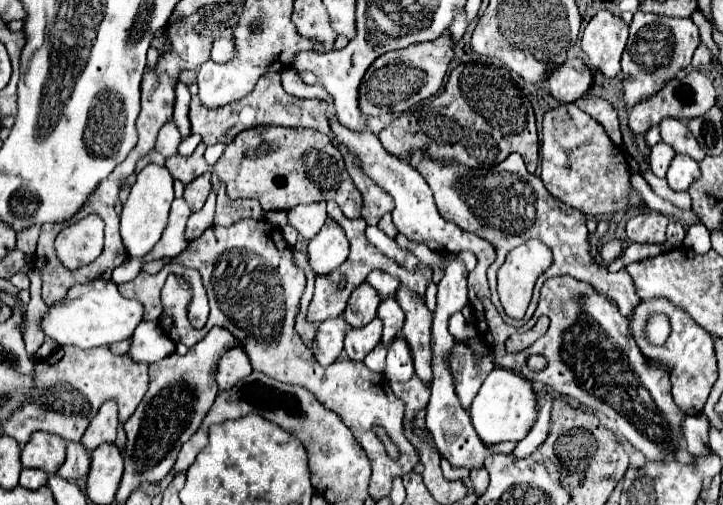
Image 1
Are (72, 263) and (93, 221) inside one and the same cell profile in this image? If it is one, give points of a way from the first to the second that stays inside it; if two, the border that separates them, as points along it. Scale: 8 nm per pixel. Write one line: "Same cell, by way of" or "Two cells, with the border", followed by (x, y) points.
Same cell, by way of (79, 241)

